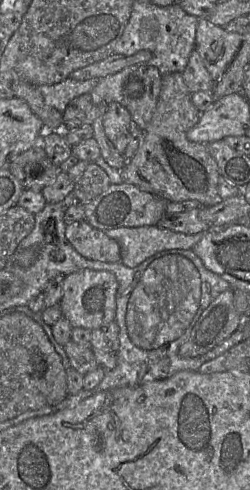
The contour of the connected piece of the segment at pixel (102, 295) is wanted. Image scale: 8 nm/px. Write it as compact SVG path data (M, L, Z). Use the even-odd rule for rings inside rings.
M83 269L65 276L63 296L60 301L63 316L71 323L72 328L82 327L98 329L115 321L116 293L118 282L109 271Z

